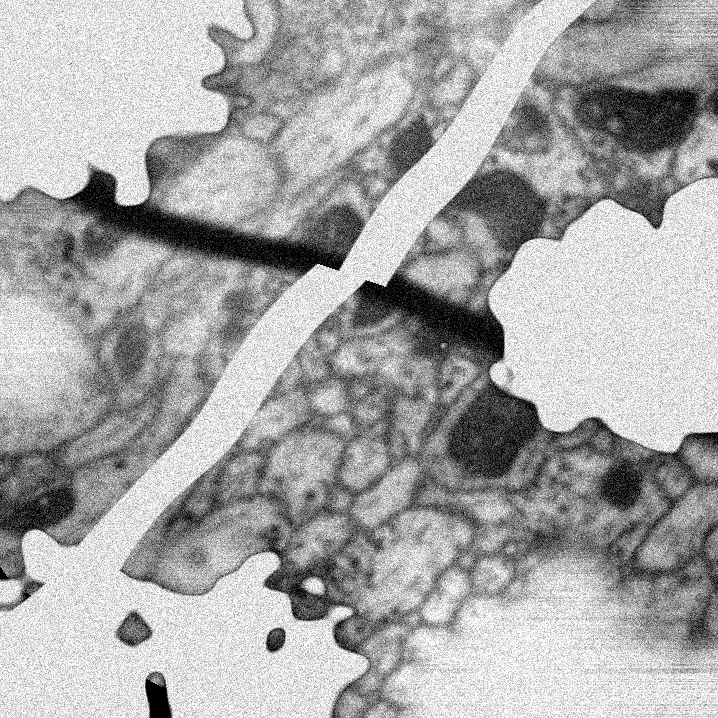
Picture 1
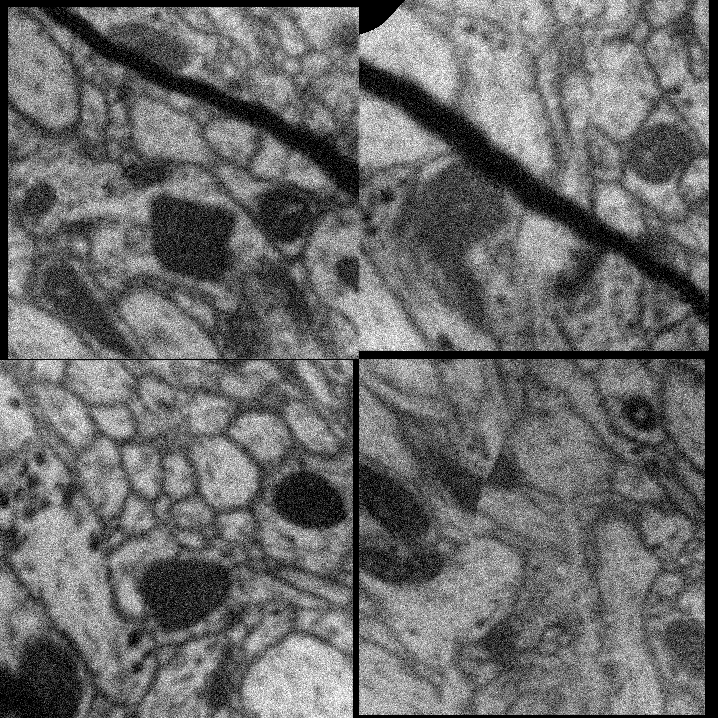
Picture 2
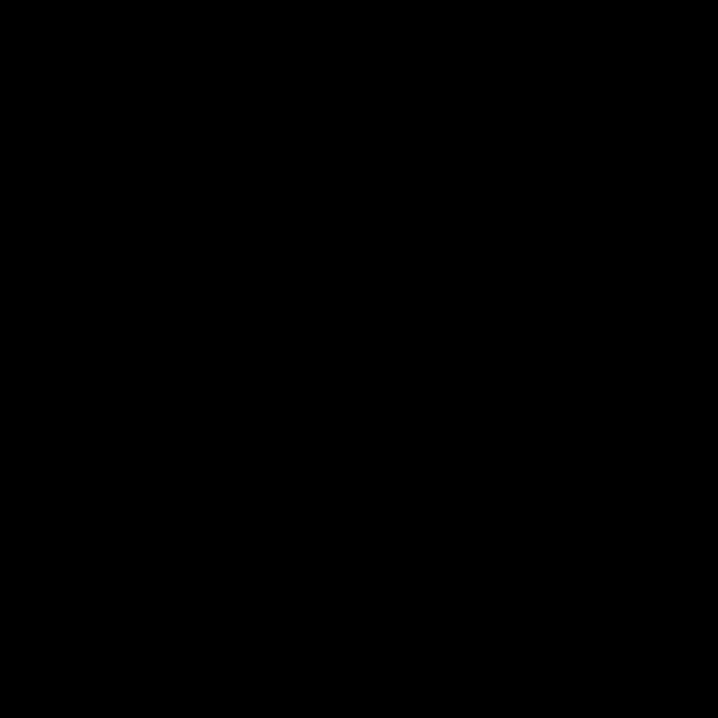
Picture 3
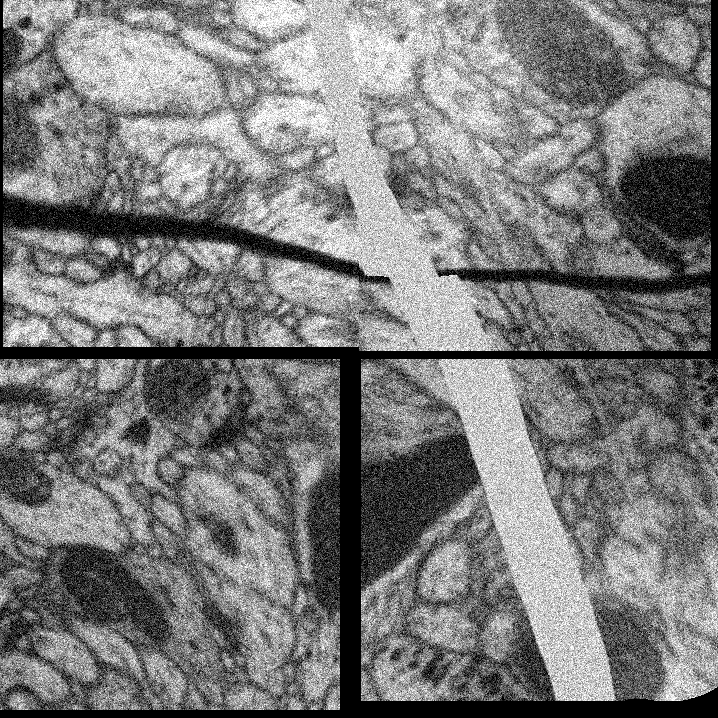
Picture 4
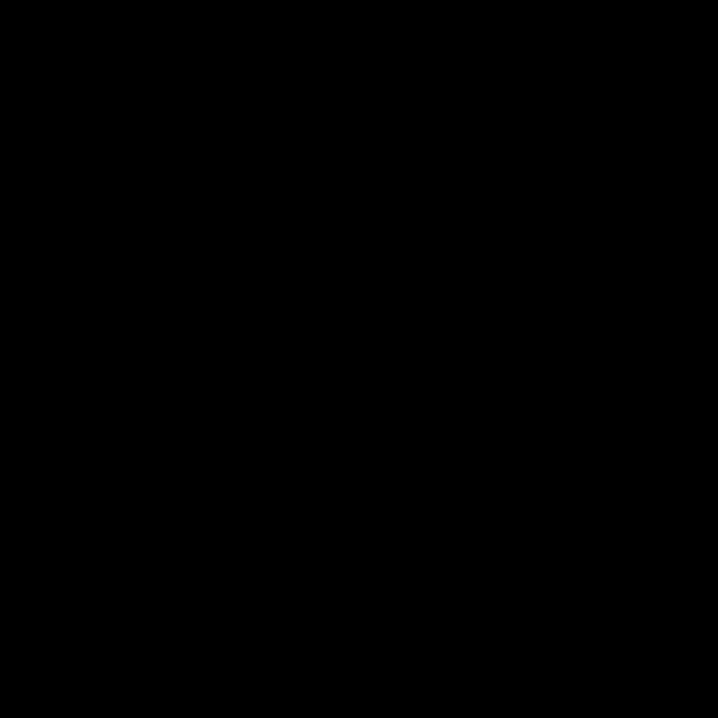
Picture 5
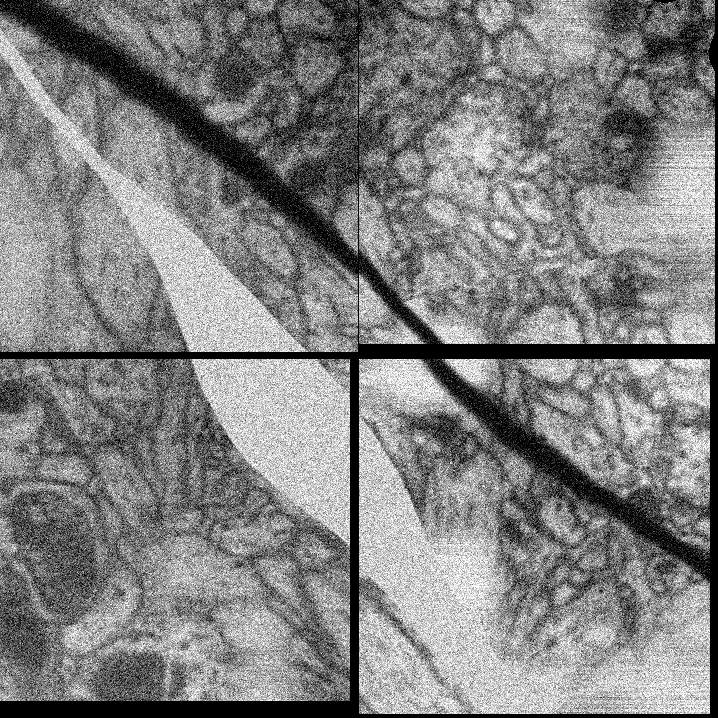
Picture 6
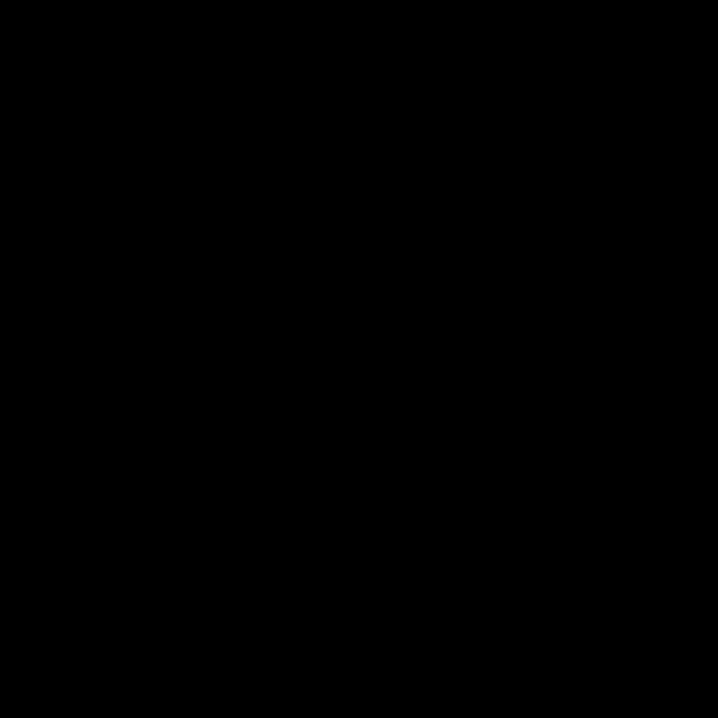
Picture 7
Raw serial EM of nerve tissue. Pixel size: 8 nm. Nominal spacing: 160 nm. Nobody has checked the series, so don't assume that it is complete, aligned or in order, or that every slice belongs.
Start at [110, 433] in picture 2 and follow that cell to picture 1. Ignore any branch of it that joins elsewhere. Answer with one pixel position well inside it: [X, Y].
[427, 644]

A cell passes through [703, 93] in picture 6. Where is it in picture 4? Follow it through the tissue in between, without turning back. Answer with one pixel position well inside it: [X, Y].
[62, 650]

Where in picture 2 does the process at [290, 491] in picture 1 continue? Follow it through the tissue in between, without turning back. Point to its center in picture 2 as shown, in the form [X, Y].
[658, 154]

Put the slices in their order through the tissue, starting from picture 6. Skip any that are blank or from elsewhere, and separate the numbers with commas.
6, 4, 1, 2

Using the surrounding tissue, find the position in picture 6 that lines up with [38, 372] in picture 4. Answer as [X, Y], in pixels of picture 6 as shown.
[641, 428]

